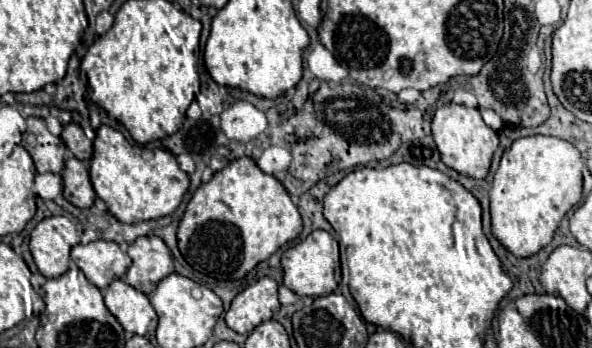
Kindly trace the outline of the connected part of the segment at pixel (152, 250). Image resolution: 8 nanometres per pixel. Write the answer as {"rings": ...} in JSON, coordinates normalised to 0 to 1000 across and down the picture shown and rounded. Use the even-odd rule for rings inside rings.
{"rings":[[[240,678],[220,701],[216,736],[223,759],[211,787],[211,807],[243,845],[253,845],[267,810],[294,782],[291,724],[267,678]]]}

